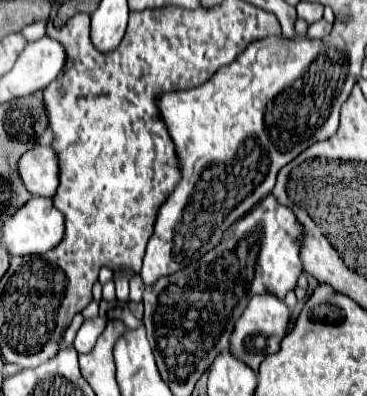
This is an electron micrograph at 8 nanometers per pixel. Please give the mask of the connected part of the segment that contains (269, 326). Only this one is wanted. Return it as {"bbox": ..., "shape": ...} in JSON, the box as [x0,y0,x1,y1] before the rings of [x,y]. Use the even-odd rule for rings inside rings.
{"bbox":[231,293,291,371],"shape":[[[261,293],[261,295],[253,295],[249,305],[245,307],[243,315],[237,319],[235,323],[235,331],[231,337],[231,351],[235,357],[243,359],[253,371],[259,369],[261,361],[269,355],[269,353],[277,353],[281,339],[287,335],[287,325],[289,325],[289,317],[291,311],[285,305],[283,299],[279,299],[273,293]]]}

